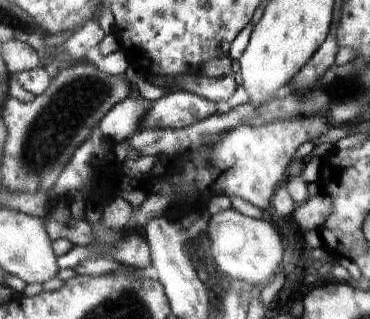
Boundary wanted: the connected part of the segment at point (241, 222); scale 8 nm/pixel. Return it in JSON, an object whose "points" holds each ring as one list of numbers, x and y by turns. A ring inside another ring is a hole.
{"points":[[230,208,212,214,206,234,216,270,232,281,241,281,250,287,268,285,283,264,284,244,270,220,254,220]]}

